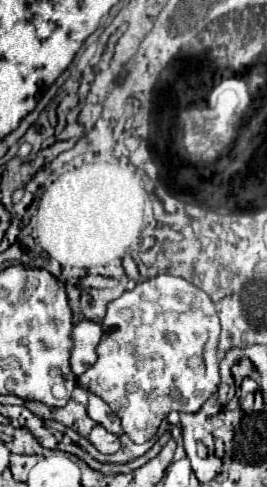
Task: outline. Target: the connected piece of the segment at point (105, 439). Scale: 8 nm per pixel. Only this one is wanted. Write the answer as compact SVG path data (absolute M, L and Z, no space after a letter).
M96 425L92 433L88 435L90 443L100 451L100 453L116 453L120 449L120 439L114 433L108 433L102 425Z

